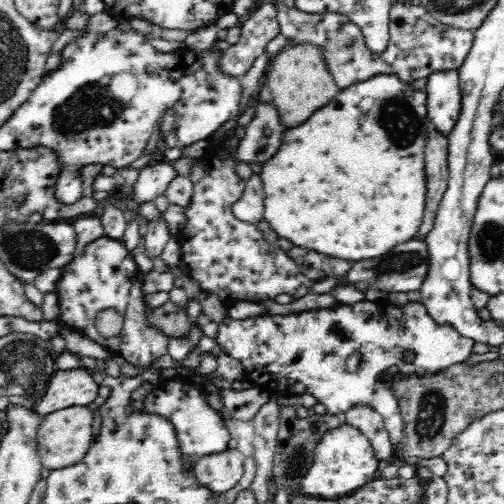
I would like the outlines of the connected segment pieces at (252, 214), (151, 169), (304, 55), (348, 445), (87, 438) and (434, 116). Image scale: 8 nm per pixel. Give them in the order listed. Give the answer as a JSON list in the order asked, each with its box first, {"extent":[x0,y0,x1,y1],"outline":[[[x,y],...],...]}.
[{"extent":[231,174,264,224],"outline":[[[252,174],[245,181],[241,198],[231,204],[233,216],[240,221],[258,224],[263,219],[264,190],[262,190],[262,178],[258,174]]]},{"extent":[134,159,178,203],"outline":[[[165,159],[150,166],[146,165],[140,169],[138,182],[134,185],[134,199],[138,203],[144,203],[165,195],[168,185],[177,176],[178,172],[174,170],[174,166]]]},{"extent":[264,41,341,129],"outline":[[[314,41],[288,43],[269,60],[269,68],[264,77],[274,97],[273,102],[278,109],[281,123],[286,129],[308,120],[312,112],[328,104],[341,89],[328,68],[323,49]]]},{"extent":[301,423,380,501],"outline":[[[344,423],[322,435],[314,451],[314,464],[302,479],[301,492],[324,500],[337,501],[350,496],[368,480],[377,478],[380,464],[374,457],[368,438],[358,429]]]},{"extent":[37,406,93,470],"outline":[[[91,406],[68,407],[43,415],[37,432],[37,451],[41,466],[46,469],[59,470],[66,466],[78,465],[92,444],[93,408]]]},{"extent":[427,71,461,138],"outline":[[[438,71],[427,76],[427,116],[432,128],[448,138],[461,113],[459,71]]]}]

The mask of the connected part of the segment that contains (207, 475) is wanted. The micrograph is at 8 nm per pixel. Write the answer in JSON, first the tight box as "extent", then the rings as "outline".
{"extent":[193,449,244,492],"outline":[[[224,449],[200,456],[193,466],[200,484],[214,492],[226,492],[236,485],[244,470],[243,453],[238,449]]]}

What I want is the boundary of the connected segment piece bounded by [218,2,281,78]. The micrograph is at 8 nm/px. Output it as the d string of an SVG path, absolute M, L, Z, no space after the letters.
M263 2L241 20L238 42L220 54L218 69L222 74L238 78L252 68L254 60L264 53L266 44L281 33L277 21L278 9L272 3Z

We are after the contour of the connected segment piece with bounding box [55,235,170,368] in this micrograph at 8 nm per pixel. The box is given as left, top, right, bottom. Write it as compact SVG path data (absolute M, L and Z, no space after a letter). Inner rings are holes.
M107 235L101 236L92 243L89 243L83 249L80 255L76 255L72 262L62 269L60 280L58 280L55 293L59 298L59 316L58 321L64 326L76 330L86 338L106 346L115 354L125 358L126 362L134 365L136 368L148 368L152 366L160 356L167 356L170 336L160 331L150 323L150 314L146 297L142 294L142 284L144 284L143 273L138 270L136 262L131 251L126 249L121 239L110 238ZM115 308L123 317L123 328L118 336L106 338L100 335L100 332L94 326L94 320L101 310Z

